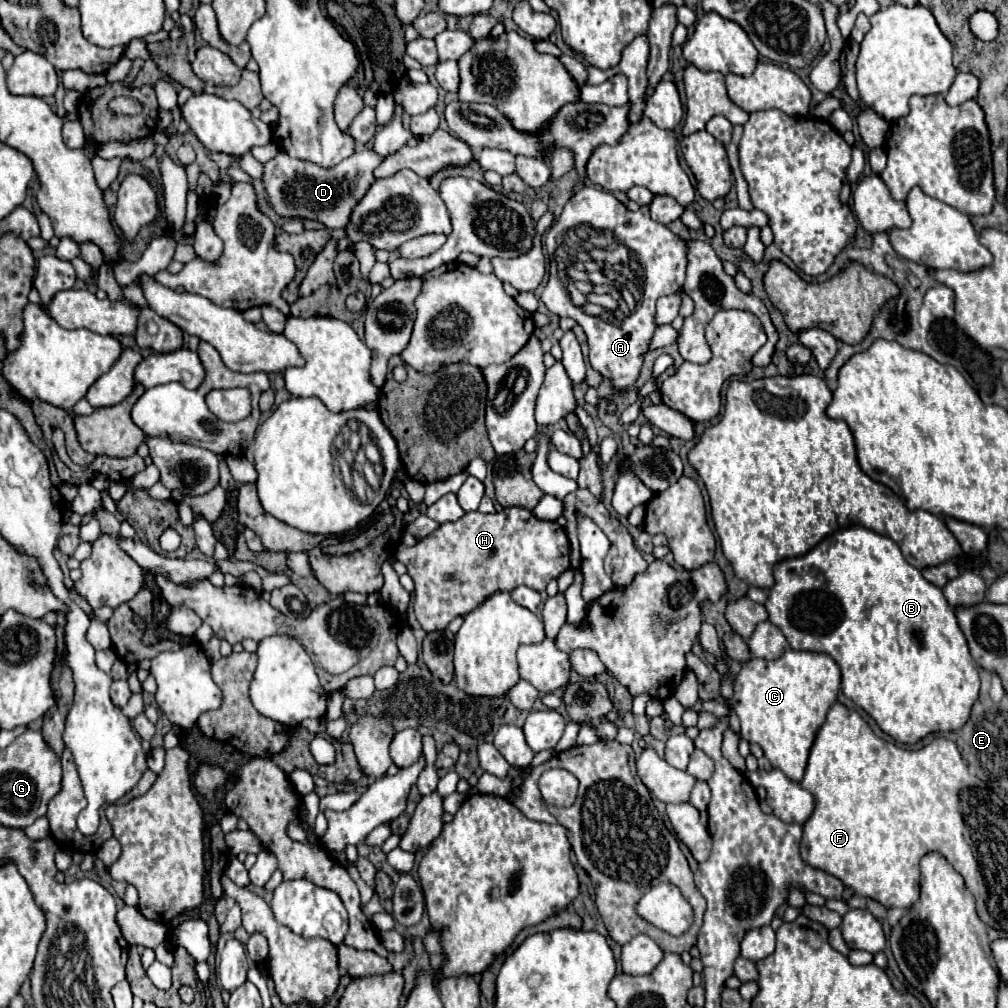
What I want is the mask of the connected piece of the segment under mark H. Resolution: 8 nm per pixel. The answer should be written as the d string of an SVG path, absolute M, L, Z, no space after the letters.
M510 506L502 512L483 514L468 512L456 522L442 524L436 532L422 538L416 546L398 546L396 558L408 566L408 574L416 584L414 614L426 632L444 630L454 616L464 616L480 606L488 596L496 592L510 592L524 584L536 592L546 590L552 578L558 578L570 568L570 540L558 522L536 520L530 510L520 506Z

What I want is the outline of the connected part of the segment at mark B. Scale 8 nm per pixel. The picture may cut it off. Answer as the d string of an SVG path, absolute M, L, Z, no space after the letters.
M850 526L850 528L844 528L844 530L832 532L818 546L814 546L808 554L778 562L776 568L774 568L774 578L776 578L776 584L768 592L768 602L766 602L766 610L770 614L770 622L776 624L782 630L782 634L786 636L788 644L794 650L824 652L824 654L832 656L834 662L840 666L840 672L842 672L842 682L844 682L842 692L856 706L864 708L876 720L876 724L882 728L882 732L892 736L896 742L916 744L918 740L926 738L932 732L954 732L954 730L960 730L970 720L972 706L974 706L974 702L980 696L980 678L978 678L976 664L974 664L974 660L970 656L968 642L966 642L966 638L964 638L964 634L962 634L962 630L958 626L954 608L946 602L946 598L944 598L944 594L942 594L942 590L938 586L934 586L928 580L924 580L922 572L918 568L910 566L902 558L900 546L892 538L876 534L876 532L872 532L868 528L862 528L862 526Z

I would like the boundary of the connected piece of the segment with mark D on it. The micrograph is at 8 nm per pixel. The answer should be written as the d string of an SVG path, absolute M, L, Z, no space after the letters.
M366 148L362 152L354 152L350 158L342 160L340 164L332 166L332 168L322 168L318 164L306 162L306 160L296 160L290 158L290 180L284 176L284 166L278 166L276 160L270 160L264 164L264 174L262 174L262 182L264 182L264 190L268 194L268 204L270 208L284 218L308 218L308 220L316 220L322 222L326 228L346 228L348 220L352 216L352 208L356 208L356 204L366 196L368 188L374 184L376 176L374 170L384 162L384 156L376 154L372 148Z

